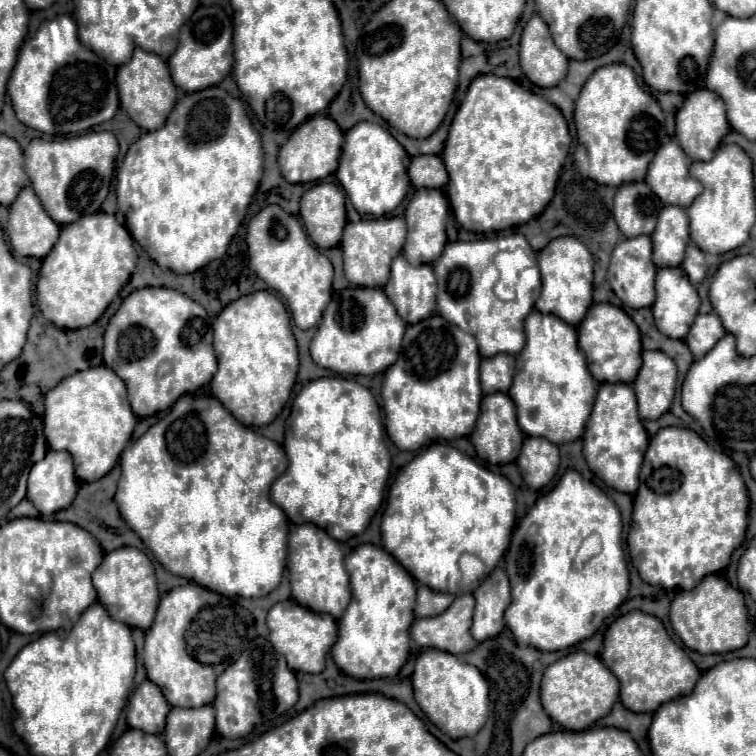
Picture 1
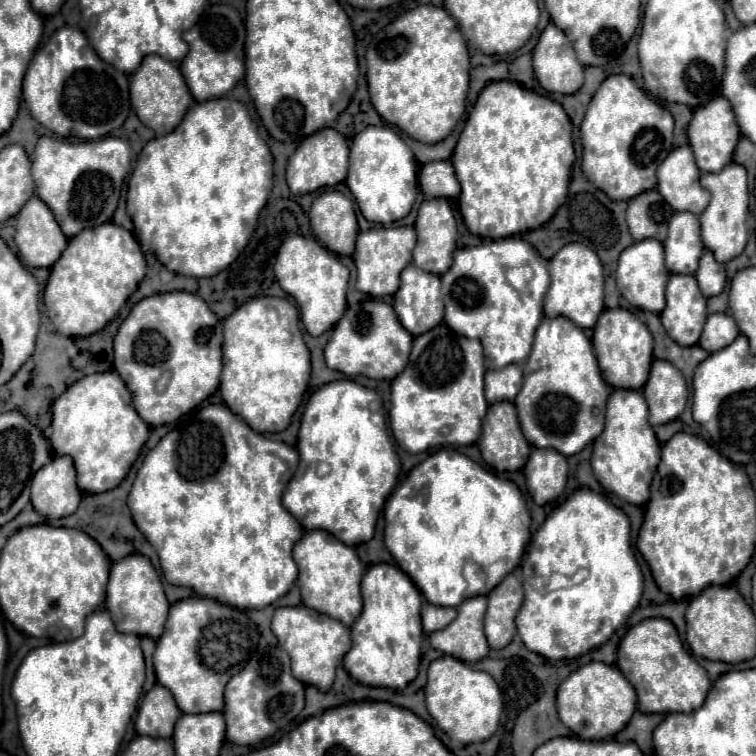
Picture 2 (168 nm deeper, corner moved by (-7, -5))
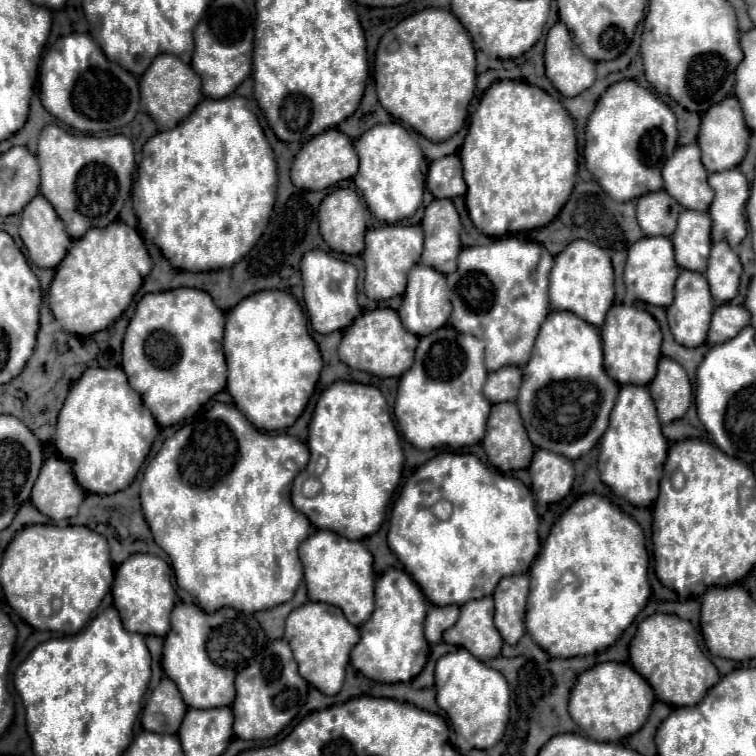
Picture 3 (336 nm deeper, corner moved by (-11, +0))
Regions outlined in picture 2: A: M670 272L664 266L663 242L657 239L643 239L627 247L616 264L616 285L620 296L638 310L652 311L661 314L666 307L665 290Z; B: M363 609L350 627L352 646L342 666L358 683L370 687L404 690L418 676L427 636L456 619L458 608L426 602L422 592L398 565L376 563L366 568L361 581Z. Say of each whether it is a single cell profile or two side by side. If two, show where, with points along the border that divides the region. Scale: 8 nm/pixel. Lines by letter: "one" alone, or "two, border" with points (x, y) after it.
A: one
B: two, border (425, 601), (421, 605), (419, 617), (423, 634), (426, 637)

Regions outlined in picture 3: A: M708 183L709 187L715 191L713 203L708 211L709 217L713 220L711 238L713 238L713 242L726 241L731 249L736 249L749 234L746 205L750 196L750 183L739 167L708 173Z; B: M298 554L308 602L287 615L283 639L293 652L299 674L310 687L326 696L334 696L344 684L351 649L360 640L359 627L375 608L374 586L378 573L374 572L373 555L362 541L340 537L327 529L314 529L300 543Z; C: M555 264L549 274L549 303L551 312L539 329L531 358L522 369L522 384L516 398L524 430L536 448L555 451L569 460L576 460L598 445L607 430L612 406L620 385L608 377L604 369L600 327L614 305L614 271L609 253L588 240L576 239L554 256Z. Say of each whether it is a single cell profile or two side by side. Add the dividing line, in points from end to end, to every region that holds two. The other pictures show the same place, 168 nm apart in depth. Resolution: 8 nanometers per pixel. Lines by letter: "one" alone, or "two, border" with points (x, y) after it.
A: one
B: two, border (308, 601), (323, 601), (336, 606), (352, 625), (358, 627)
C: two, border (551, 311), (571, 311), (598, 328)

